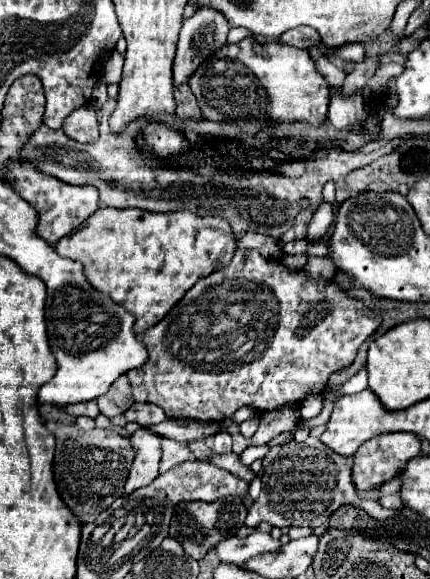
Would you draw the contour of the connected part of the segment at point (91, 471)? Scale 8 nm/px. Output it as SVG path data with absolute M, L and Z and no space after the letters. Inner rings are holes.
M47 422L47 428L53 432L53 436L57 440L55 458L53 458L53 474L55 474L57 492L61 496L61 500L65 502L65 506L73 512L75 518L79 518L81 522L91 522L103 510L107 510L115 498L123 496L123 486L125 486L135 452L129 448L127 438L123 438L121 434L111 432L111 430L97 430L95 428L95 430L83 432L77 426L67 426L67 424L59 424L59 422Z

